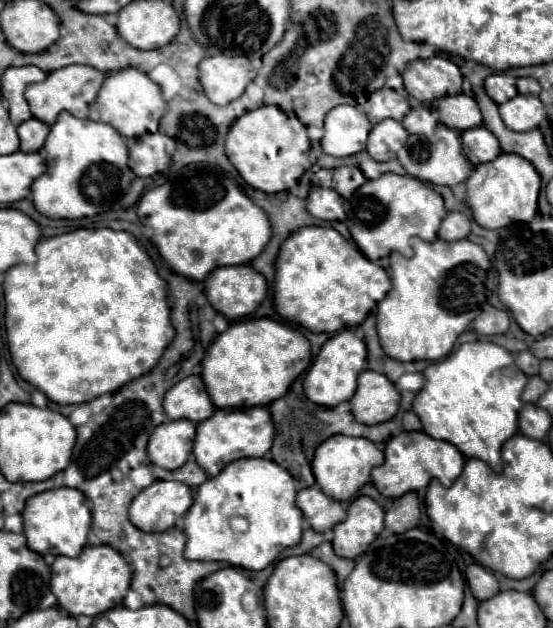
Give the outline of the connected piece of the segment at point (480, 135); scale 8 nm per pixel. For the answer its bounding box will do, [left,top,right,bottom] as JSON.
[462,126,502,166]

